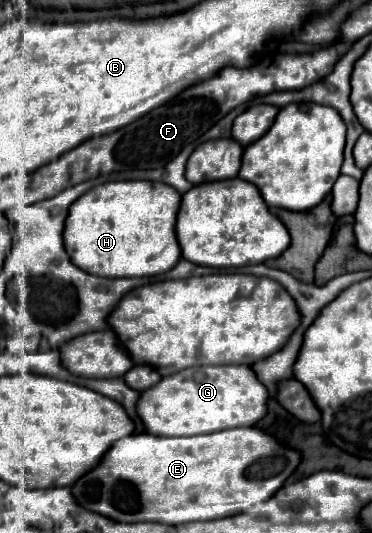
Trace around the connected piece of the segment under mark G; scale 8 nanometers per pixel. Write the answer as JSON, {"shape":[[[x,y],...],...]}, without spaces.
{"shape":[[[192,366],[160,380],[140,394],[138,416],[156,436],[192,436],[252,426],[266,414],[268,388],[250,366]]]}

